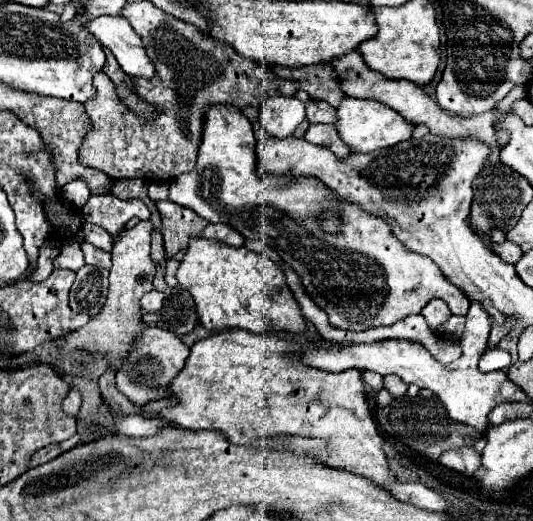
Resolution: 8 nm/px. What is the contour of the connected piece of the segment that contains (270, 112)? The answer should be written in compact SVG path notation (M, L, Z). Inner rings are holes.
M294 96L268 98L268 102L264 102L260 108L260 124L274 138L290 136L304 118L306 118L306 108Z

